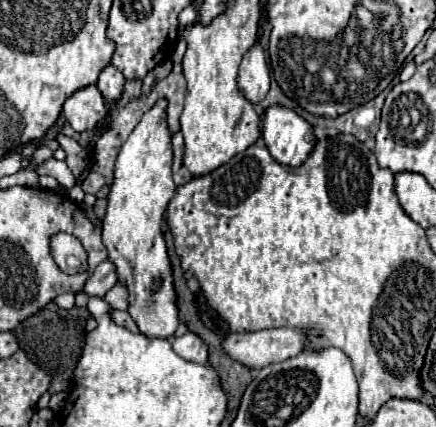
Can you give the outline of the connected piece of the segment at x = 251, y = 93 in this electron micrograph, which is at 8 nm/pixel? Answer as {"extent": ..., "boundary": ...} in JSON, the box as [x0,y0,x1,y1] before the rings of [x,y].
{"extent":[239,44,269,102],"boundary":[[[255,44],[245,56],[239,66],[239,90],[249,102],[261,102],[269,92],[269,66],[265,60],[265,52],[261,44]]]}

